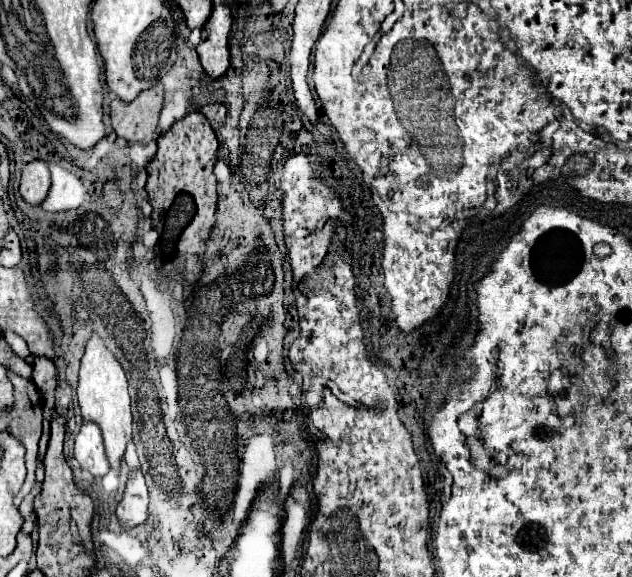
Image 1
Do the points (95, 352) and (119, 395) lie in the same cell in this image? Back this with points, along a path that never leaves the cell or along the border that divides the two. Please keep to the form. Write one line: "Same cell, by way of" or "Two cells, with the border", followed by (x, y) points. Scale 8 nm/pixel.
Same cell, by way of (109, 389)

